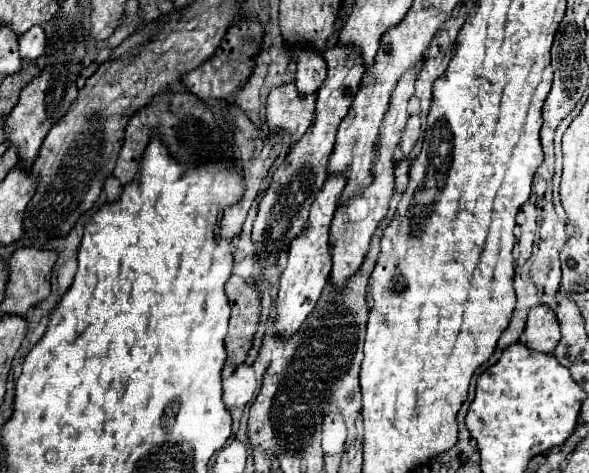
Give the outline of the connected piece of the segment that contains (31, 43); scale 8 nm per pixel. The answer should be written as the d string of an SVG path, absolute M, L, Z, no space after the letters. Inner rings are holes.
M34 26L20 36L20 56L22 58L30 58L30 60L40 58L44 54L44 46L46 46L46 38L44 38L42 26Z

